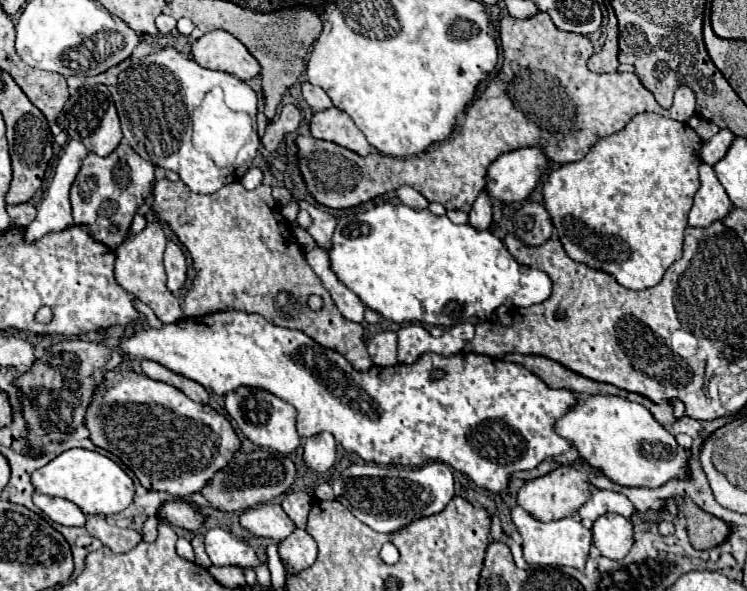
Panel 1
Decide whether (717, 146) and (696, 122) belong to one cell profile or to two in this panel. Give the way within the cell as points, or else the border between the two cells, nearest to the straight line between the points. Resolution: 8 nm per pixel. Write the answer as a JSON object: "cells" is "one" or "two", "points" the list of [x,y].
{"cells":"two","points":[[702,142],[705,142],[705,140],[710,140],[711,138],[713,138],[713,136],[715,136],[715,134],[718,134],[719,130],[721,129]]}

